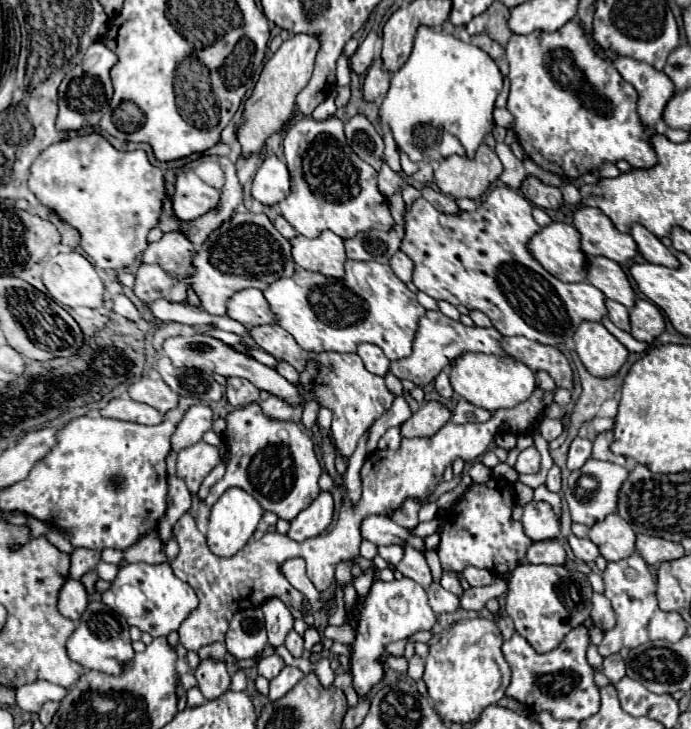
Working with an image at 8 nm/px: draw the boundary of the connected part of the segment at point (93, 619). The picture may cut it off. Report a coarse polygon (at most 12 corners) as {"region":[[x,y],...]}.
{"region":[[91,601],[67,639],[71,661],[121,675],[135,655],[127,621]]}

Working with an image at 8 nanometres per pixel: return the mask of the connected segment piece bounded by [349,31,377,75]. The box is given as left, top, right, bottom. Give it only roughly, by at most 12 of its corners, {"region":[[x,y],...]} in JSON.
{"region":[[377,33],[365,37],[349,57],[353,73],[363,75],[373,63]]}

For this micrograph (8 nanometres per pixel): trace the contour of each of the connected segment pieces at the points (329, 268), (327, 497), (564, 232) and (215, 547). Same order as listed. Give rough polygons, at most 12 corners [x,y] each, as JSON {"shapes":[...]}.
{"shapes":[[[331,231],[291,239],[295,265],[343,277],[343,239]],[[321,491],[289,529],[305,541],[327,529],[333,517],[333,495]],[[549,223],[527,249],[563,283],[587,279],[573,225]],[[239,487],[211,507],[207,545],[235,555],[255,533],[263,507]]]}

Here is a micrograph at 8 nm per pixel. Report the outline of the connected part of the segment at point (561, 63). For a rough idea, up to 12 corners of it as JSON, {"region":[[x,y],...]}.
{"region":[[575,21],[511,35],[507,109],[559,177],[657,163],[637,91]]}

